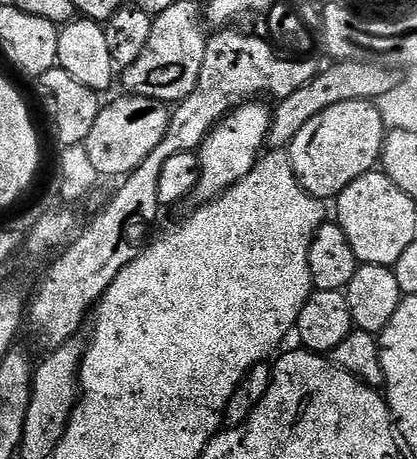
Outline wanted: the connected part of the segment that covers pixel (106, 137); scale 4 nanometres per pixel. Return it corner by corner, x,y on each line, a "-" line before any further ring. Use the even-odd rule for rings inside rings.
122,97
108,106
106,103
100,109
85,143
93,168
97,168
97,172
104,179
119,180
132,174
137,164
144,162
153,152
153,148
161,144
165,132
169,132
172,107
168,103
152,98

